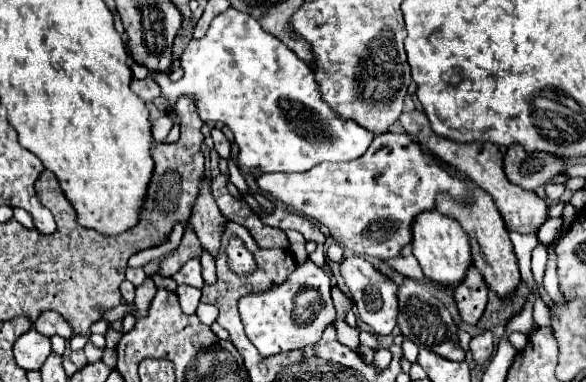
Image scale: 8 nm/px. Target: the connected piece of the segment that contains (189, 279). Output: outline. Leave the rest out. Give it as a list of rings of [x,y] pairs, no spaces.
[[[192,259],[190,263],[186,263],[182,267],[182,271],[178,271],[178,275],[174,275],[174,281],[178,285],[190,285],[190,287],[202,289],[204,281],[202,281],[202,273],[200,273],[200,261]]]

